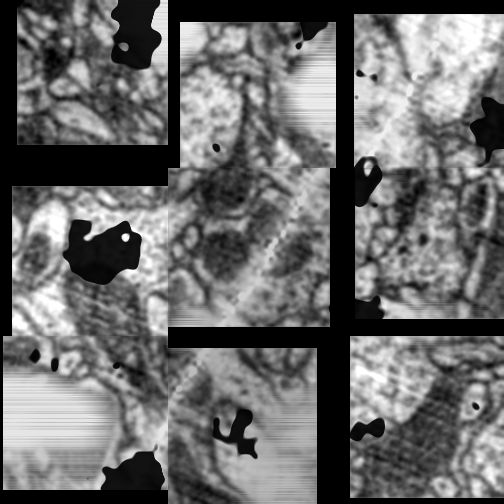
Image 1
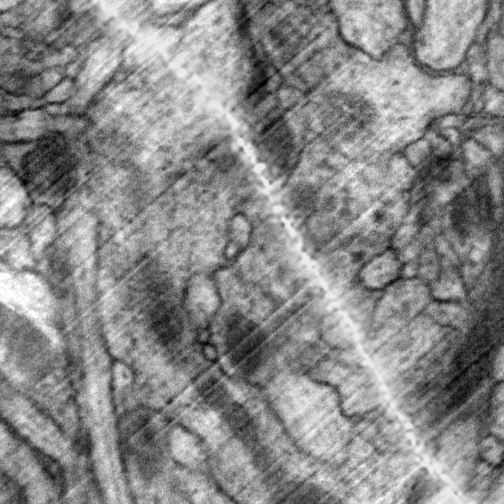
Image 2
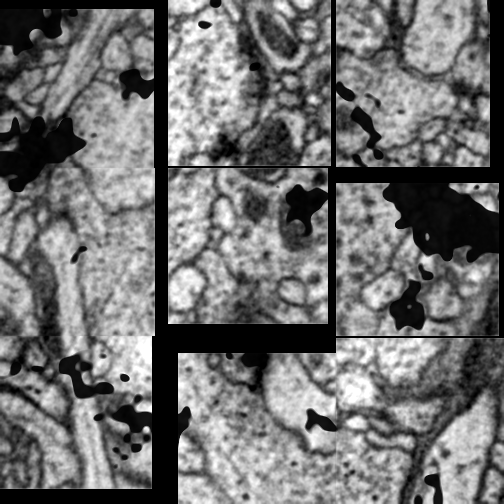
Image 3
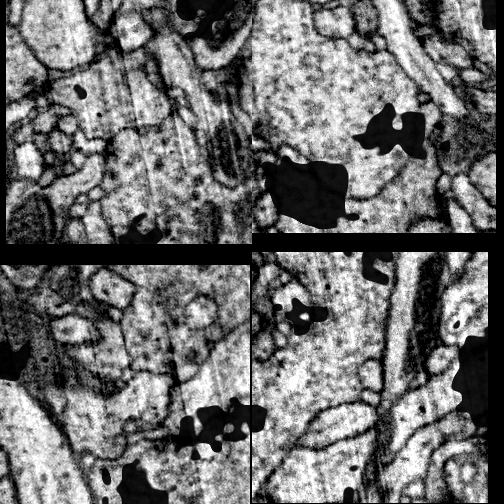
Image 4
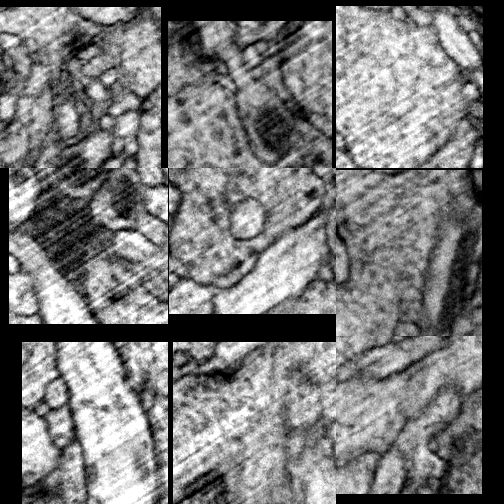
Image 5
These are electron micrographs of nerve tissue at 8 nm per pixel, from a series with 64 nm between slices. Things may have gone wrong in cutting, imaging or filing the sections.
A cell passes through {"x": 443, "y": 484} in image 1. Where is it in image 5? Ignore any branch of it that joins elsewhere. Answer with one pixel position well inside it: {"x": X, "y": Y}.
{"x": 55, "y": 396}

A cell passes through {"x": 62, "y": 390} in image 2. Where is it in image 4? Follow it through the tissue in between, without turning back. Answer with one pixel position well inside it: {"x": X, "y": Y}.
{"x": 437, "y": 362}

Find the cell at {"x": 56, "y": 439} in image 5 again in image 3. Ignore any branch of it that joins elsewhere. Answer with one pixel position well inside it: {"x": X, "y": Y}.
{"x": 494, "y": 482}

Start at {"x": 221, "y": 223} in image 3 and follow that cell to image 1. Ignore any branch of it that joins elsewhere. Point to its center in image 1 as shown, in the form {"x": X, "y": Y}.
{"x": 190, "y": 238}

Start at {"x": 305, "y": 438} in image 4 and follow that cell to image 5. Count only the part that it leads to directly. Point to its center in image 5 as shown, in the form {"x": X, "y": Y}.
{"x": 393, "y": 357}

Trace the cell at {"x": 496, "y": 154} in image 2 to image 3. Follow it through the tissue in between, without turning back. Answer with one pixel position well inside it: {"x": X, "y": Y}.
{"x": 478, "y": 141}

